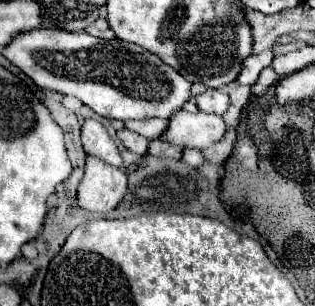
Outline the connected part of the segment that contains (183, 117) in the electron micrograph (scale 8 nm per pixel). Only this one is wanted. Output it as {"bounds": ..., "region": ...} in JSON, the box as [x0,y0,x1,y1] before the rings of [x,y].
{"bounds":[162,111,226,149],"region":[[[178,111],[170,117],[170,129],[162,135],[162,139],[182,145],[182,147],[198,147],[208,149],[210,145],[222,141],[226,133],[226,123],[220,115],[210,113],[186,113]]]}

